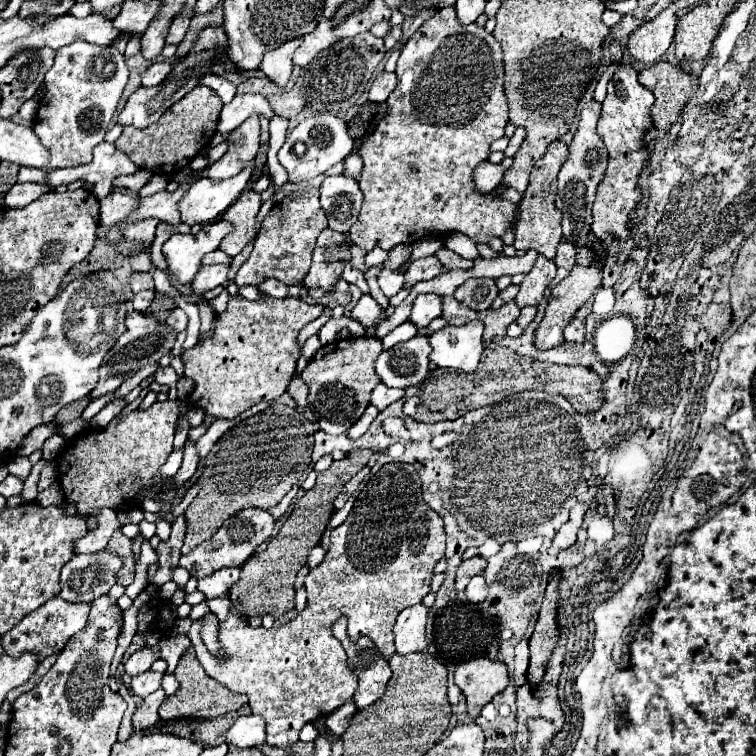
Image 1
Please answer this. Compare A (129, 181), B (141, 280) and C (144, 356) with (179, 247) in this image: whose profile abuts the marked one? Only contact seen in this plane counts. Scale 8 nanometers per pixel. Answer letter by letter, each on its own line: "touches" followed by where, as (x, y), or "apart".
A: apart
B: apart
C: apart

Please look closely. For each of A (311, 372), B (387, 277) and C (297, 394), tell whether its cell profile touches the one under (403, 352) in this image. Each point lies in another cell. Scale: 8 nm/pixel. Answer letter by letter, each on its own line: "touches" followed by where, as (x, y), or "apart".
A: touches (374, 367)
B: apart
C: apart

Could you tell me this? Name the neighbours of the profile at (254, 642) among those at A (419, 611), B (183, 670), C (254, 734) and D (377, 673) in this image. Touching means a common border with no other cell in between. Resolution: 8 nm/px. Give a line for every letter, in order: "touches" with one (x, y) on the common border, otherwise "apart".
A: touches (395, 622)
B: touches (215, 679)
C: touches (264, 725)
D: touches (345, 652)

